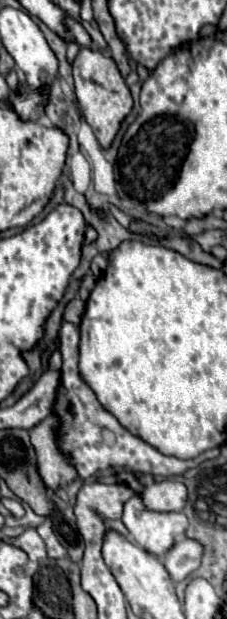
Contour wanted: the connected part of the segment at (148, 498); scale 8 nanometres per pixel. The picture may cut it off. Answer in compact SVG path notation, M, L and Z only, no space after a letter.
M161 480L145 488L143 502L149 510L179 512L187 504L187 488L179 480Z

